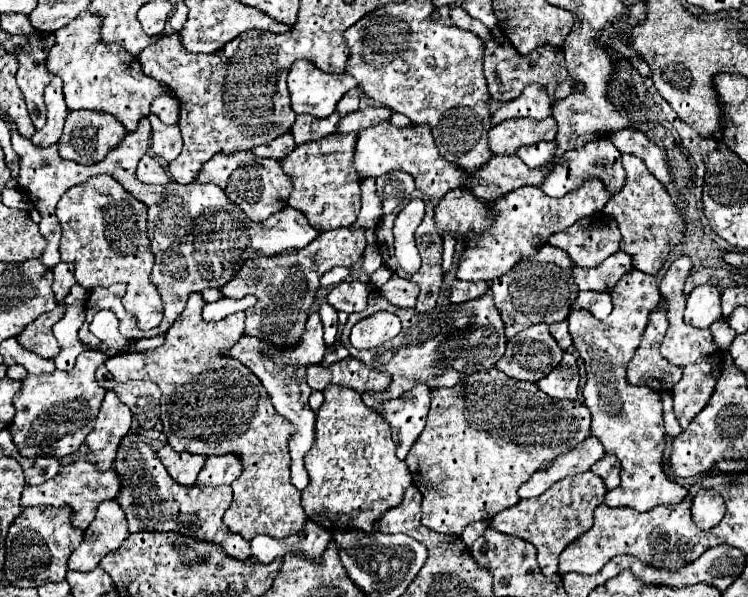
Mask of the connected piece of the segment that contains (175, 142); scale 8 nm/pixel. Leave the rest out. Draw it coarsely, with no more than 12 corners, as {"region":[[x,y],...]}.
{"region":[[152,123],[152,151],[162,159],[176,159],[182,151],[178,125]]}

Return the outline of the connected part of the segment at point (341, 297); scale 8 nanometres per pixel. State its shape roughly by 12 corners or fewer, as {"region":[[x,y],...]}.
{"region":[[344,281],[328,293],[336,311],[364,311],[370,289]]}

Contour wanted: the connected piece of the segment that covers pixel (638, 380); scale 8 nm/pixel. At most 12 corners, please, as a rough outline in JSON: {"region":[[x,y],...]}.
{"region":[[654,311],[628,363],[628,381],[670,393],[680,369],[660,355],[668,321]]}

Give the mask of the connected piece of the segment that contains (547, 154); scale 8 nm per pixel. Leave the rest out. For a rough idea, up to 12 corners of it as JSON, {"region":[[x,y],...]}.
{"region":[[536,143],[522,147],[516,155],[538,167],[552,157],[556,143]]}

